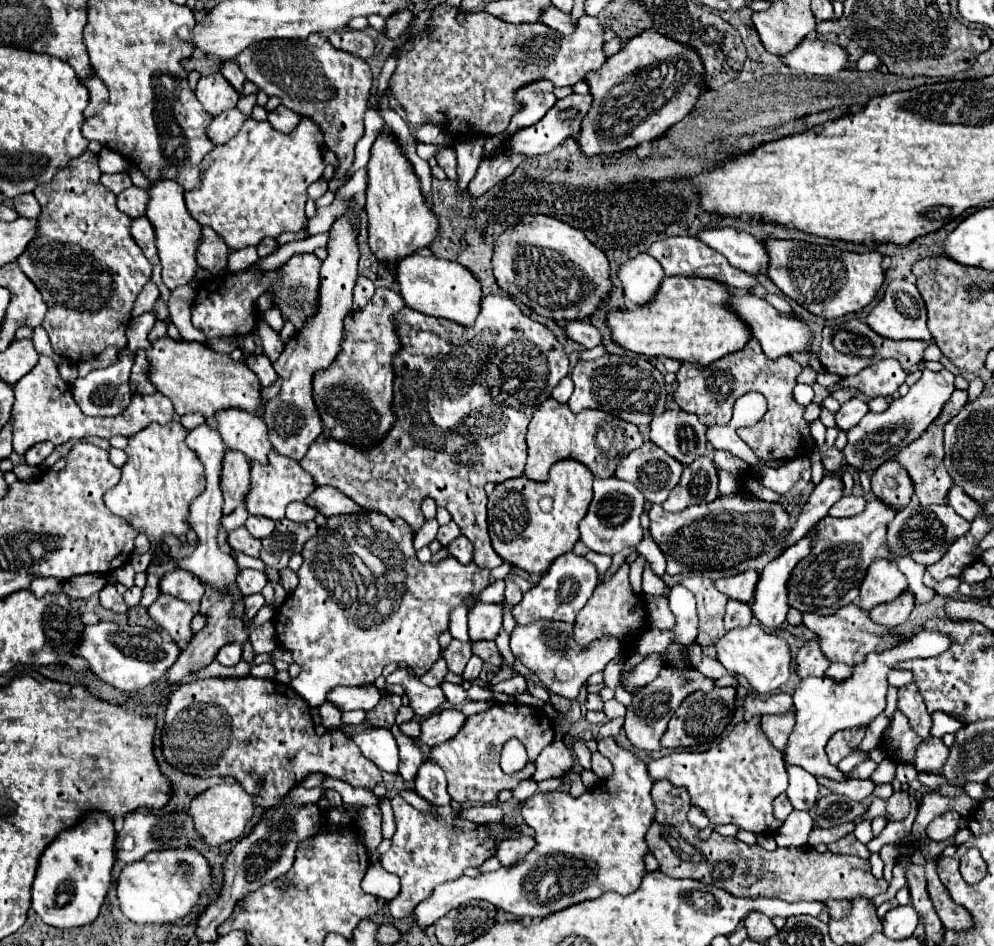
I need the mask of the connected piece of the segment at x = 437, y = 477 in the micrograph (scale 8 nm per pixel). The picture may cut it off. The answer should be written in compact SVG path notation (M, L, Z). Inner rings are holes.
M503 295L483 297L479 317L473 325L427 317L405 307L395 315L395 331L401 343L399 353L393 357L393 411L397 421L391 431L387 431L387 437L371 449L351 449L351 445L327 437L327 431L323 429L321 437L313 441L299 463L307 473L311 473L315 485L337 487L357 505L381 511L389 519L401 517L413 527L413 531L419 531L423 525L421 501L425 497L433 497L437 507L451 511L451 517L459 525L461 533L473 543L473 563L487 569L499 567L503 559L491 547L487 522L488 497L483 487L489 481L499 483L523 475L527 459L527 425L535 409L551 397L553 387L569 375L569 359L561 343L545 325L523 315L513 299ZM493 389L499 389L497 397L493 397Z

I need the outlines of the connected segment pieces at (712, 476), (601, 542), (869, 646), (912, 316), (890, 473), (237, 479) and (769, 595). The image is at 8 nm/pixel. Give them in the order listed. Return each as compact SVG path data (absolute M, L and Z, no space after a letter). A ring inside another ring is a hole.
M699 457L685 467L679 485L675 485L661 507L667 511L683 511L691 505L711 503L717 495L717 469L713 467L711 459Z
M595 479L593 483L593 501L589 505L587 515L579 523L581 541L595 553L603 555L615 555L623 551L625 547L635 547L643 539L643 529L639 525L639 517L645 505L643 493L627 481L611 479Z
M845 605L843 609L827 617L805 613L803 625L819 637L821 651L831 663L847 663L851 667L859 665L859 661L865 661L867 653L873 653L873 651L881 653L885 649L899 645L899 641L907 641L907 637L915 637L915 633L919 633L919 629L909 631L909 633L899 633L897 629L883 629L883 625L877 625L869 619L869 611L859 609L857 605Z
M897 279L887 285L883 299L867 315L867 325L875 333L879 333L881 337L887 337L887 339L919 339L919 341L927 341L927 343L933 341L933 337L927 329L927 311L925 311L921 293L917 291L915 283L905 281L905 279Z
M897 461L883 463L871 475L871 489L879 501L891 505L891 509L903 509L911 503L913 481Z
M227 449L223 457L219 487L223 493L223 515L229 515L235 507L245 503L245 495L249 489L249 461L247 457L243 457L243 453Z
M809 531L799 543L785 549L775 561L771 561L759 575L759 585L755 587L753 617L769 629L783 625L787 607L787 579L793 567L811 551L811 533Z

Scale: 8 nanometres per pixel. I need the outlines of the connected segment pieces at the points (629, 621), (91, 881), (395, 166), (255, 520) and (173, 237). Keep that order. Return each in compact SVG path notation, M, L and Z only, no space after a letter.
M623 563L619 567L619 571L605 583L601 583L595 593L591 595L591 599L587 601L587 605L577 613L577 619L575 619L575 625L573 625L573 633L575 633L575 641L579 645L587 645L591 641L595 641L597 637L605 635L605 633L615 633L615 637L623 639L631 633L637 633L641 631L643 623L645 627L649 625L647 621L647 613L643 609L643 603L641 599L631 591L629 587L629 565Z
M91 813L77 827L57 835L39 859L37 875L31 887L31 909L35 909L43 923L59 929L71 929L89 925L97 919L101 903L113 883L113 843L113 821L103 813Z
M381 129L371 147L371 159L367 163L365 211L369 217L369 247L387 265L395 265L399 259L415 253L417 249L429 247L429 243L439 235L437 217L423 199L419 179L389 129Z
M249 515L249 519L247 519L245 527L247 527L247 531L249 531L253 537L257 537L257 539L263 539L263 537L269 537L269 535L273 533L273 529L275 529L275 523L273 523L271 519L267 519L267 517Z
M157 181L149 189L149 205L147 205L147 219L155 229L155 245L159 251L162 266L162 280L169 291L175 287L187 285L197 281L197 247L201 241L201 225L189 215L183 199L183 187L175 181Z

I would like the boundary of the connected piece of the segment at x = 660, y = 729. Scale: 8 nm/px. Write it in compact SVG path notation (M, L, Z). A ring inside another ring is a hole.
M665 663L663 669L661 669L661 673L657 675L657 679L653 679L645 687L641 687L639 693L633 695L633 701L627 707L625 723L623 723L623 731L625 731L627 739L635 747L645 749L645 751L657 751L657 749L661 749L661 737L667 731L667 723L669 723L671 715L675 715L675 709L681 705L681 701L687 695L695 693L695 691L711 691L713 687L715 687L715 679L705 677L697 669L679 671L675 665Z

